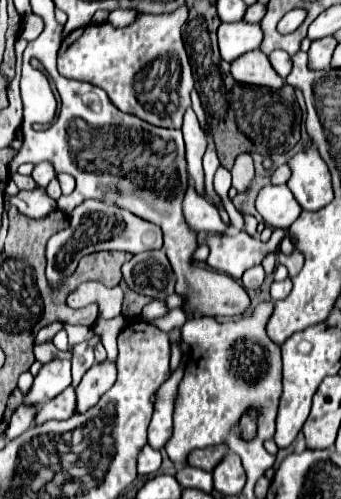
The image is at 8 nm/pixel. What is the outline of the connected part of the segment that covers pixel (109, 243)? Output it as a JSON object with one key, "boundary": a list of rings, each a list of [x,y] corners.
{"boundary":[[[87,199],[77,209],[69,213],[69,227],[59,231],[55,237],[47,241],[45,257],[47,257],[47,279],[51,285],[59,285],[65,275],[71,275],[79,263],[79,259],[87,253],[95,251],[127,251],[141,253],[149,249],[161,249],[163,235],[161,229],[117,205],[107,205],[99,199]]]}

